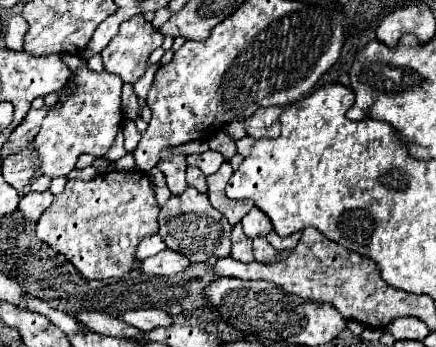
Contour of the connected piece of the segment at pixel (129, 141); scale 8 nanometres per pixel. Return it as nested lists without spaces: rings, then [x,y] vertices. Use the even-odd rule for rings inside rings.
[[[129,121],[129,123],[125,125],[125,149],[127,149],[129,153],[133,153],[135,147],[137,147],[137,143],[139,143],[139,139],[141,139],[141,133],[137,131],[135,123]]]

